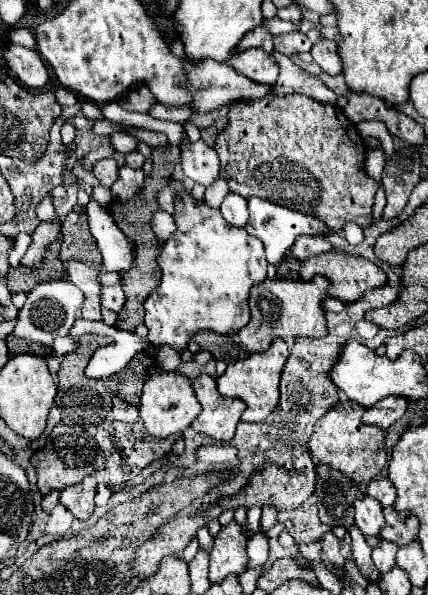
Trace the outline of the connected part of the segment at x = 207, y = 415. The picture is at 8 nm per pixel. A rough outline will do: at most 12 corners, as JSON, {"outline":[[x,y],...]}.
{"outline":[[199,374],[193,388],[203,410],[191,426],[213,440],[231,440],[245,410],[221,396],[215,378]]}

